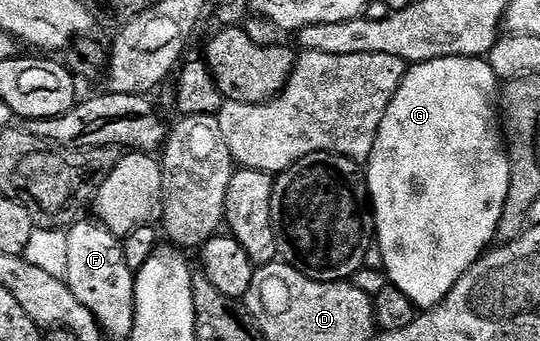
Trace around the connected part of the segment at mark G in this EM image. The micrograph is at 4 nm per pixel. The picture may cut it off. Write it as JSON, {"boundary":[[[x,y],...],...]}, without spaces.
{"boundary":[[[449,56],[439,60],[425,60],[422,64],[413,65],[407,71],[401,86],[398,87],[397,94],[392,98],[392,102],[386,107],[386,113],[382,116],[370,151],[370,159],[364,164],[366,184],[370,187],[370,200],[374,203],[374,228],[378,231],[378,252],[382,255],[382,264],[386,267],[387,278],[390,279],[387,281],[404,293],[414,304],[415,309],[429,310],[441,304],[444,297],[452,290],[452,286],[456,286],[460,277],[491,247],[490,239],[493,238],[494,231],[502,220],[502,211],[506,208],[506,199],[510,196],[512,181],[510,157],[504,147],[499,125],[496,123],[496,93],[499,88],[500,81],[485,59],[472,56]]]}

